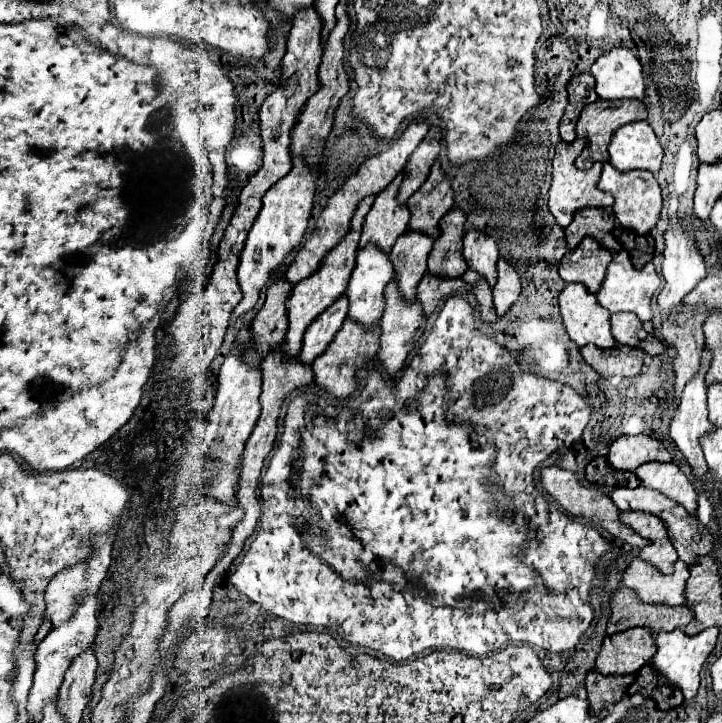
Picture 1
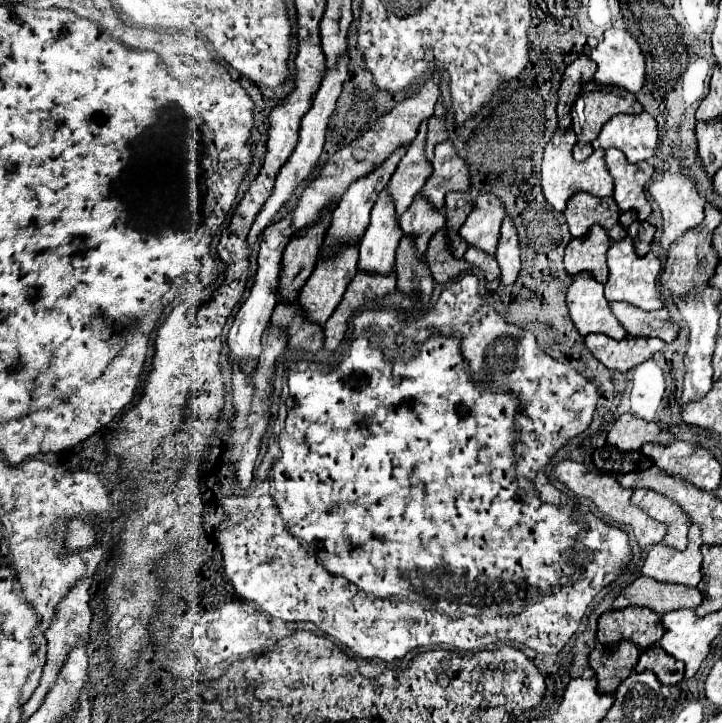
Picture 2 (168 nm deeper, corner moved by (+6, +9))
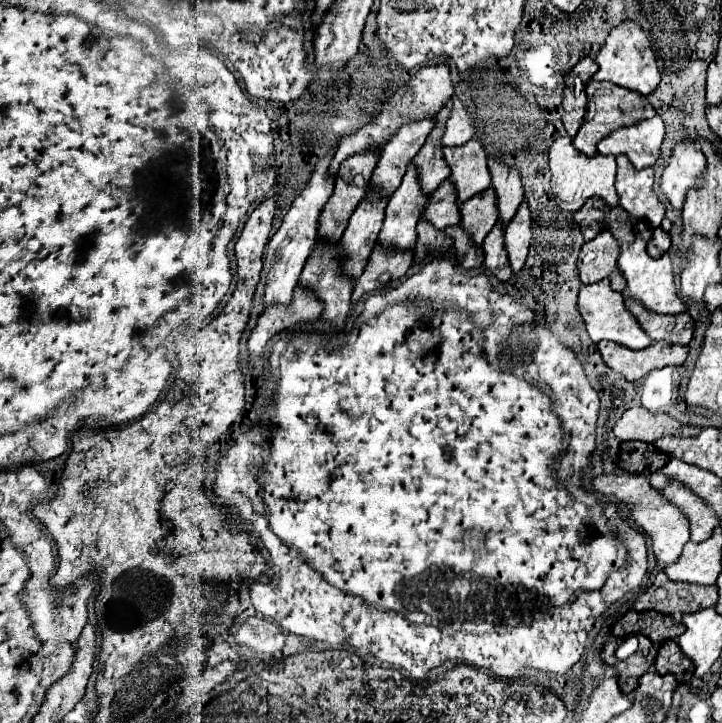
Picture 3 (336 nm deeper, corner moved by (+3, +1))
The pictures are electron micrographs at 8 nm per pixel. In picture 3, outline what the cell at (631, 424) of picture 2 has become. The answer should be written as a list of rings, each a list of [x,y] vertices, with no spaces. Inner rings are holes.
[[[644,407],[628,409],[620,421],[614,425],[614,435],[620,441],[642,441],[656,443],[660,437],[692,437],[698,435],[698,427],[686,427],[674,421],[670,415],[652,415]]]

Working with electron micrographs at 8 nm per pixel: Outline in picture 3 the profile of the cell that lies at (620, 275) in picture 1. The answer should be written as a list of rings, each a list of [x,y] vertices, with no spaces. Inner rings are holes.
[[[636,239],[632,245],[628,245],[620,253],[618,269],[626,277],[626,289],[622,291],[622,297],[624,299],[636,299],[644,309],[656,311],[656,313],[662,313],[662,315],[674,315],[674,313],[686,311],[686,303],[676,293],[670,257],[668,255],[662,255],[660,259],[652,259],[646,253],[646,241]]]

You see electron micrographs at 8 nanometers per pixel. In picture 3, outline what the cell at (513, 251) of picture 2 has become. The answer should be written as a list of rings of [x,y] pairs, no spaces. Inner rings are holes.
[[[522,203],[504,233],[504,247],[506,247],[508,261],[510,261],[510,267],[514,273],[518,273],[524,267],[530,239],[532,239],[530,209],[526,203]]]

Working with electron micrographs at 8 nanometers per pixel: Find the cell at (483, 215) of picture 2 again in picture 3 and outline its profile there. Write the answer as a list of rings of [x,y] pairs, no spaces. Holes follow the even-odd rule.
[[[494,159],[488,161],[488,169],[492,175],[492,187],[496,191],[498,219],[502,221],[502,227],[506,227],[510,223],[510,219],[516,215],[518,205],[524,201],[520,175],[516,169],[496,163]]]

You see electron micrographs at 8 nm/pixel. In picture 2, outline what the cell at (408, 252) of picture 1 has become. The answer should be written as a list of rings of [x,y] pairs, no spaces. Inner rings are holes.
[[[417,193],[411,207],[399,217],[399,225],[403,233],[415,235],[415,245],[421,255],[427,249],[427,243],[435,235],[435,231],[445,227],[445,219],[445,211],[435,209],[425,195]]]

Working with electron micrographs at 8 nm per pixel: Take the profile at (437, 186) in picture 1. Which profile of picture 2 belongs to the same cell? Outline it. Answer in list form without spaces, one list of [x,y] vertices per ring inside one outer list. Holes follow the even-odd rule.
[[[443,141],[435,147],[433,157],[433,175],[427,179],[421,193],[427,193],[427,199],[437,209],[445,207],[445,195],[449,191],[469,191],[471,187],[471,173],[463,157],[457,155],[453,141]]]

